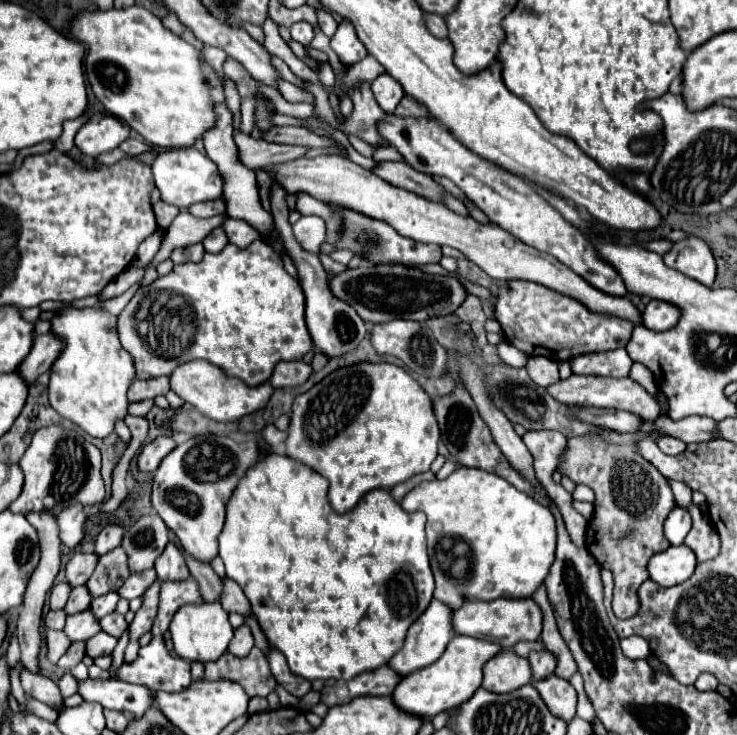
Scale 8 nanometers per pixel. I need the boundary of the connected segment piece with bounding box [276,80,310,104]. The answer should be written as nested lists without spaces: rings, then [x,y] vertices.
[[[276,80],[278,92],[288,100],[288,102],[308,102],[310,104],[310,96],[306,92],[302,92],[298,86],[294,86],[292,82],[286,80]]]

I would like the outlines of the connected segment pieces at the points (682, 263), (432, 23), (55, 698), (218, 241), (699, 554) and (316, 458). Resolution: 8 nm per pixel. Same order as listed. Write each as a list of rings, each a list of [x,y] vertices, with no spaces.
[[[688,234],[684,240],[676,242],[664,254],[664,262],[670,268],[698,280],[704,286],[712,286],[716,278],[716,262],[712,250],[702,238],[694,234]]]
[[[426,14],[424,22],[426,22],[428,32],[430,32],[432,36],[436,36],[436,38],[446,38],[446,22],[444,22],[442,16],[438,16],[438,14]]]
[[[22,668],[20,680],[22,680],[22,688],[26,690],[26,694],[30,694],[30,696],[34,696],[54,708],[62,706],[62,696],[60,696],[58,686],[52,680],[48,680],[46,676],[36,676],[36,674],[28,672],[26,668]]]
[[[222,226],[214,228],[214,230],[202,240],[202,246],[206,248],[206,252],[220,252],[226,244],[228,244],[228,238],[226,238],[226,232],[224,232]]]
[[[696,504],[686,506],[686,510],[692,516],[692,530],[688,532],[684,544],[694,550],[698,562],[714,558],[714,554],[720,550],[720,540],[712,522],[700,514],[700,508]]]
[[[364,362],[350,368],[340,368],[312,390],[296,396],[288,426],[286,456],[322,474],[330,482],[328,500],[332,510],[344,514],[352,510],[370,490],[390,490],[414,474],[430,470],[430,464],[438,456],[438,440],[440,430],[432,412],[432,400],[420,384],[394,364]]]

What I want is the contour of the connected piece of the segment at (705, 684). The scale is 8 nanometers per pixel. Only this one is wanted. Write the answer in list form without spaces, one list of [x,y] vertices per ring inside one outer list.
[[[700,674],[698,676],[698,682],[696,682],[698,690],[716,690],[716,686],[718,686],[718,680],[714,674]]]

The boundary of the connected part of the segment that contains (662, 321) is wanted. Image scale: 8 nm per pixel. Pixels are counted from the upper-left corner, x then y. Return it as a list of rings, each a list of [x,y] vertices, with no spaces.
[[[650,300],[650,304],[642,312],[644,326],[654,332],[670,330],[678,322],[678,318],[680,318],[678,308],[670,306],[668,302],[662,302],[662,300]]]

